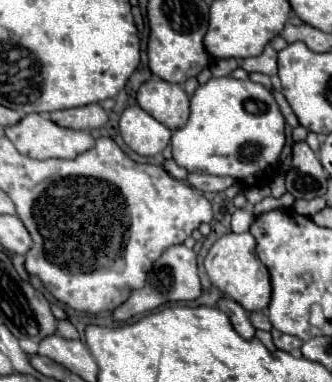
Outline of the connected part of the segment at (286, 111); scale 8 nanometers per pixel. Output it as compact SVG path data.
M273 90L273 96L275 96L275 100L277 100L277 104L279 104L279 108L281 108L281 112L283 112L283 116L285 116L285 120L287 120L287 124L295 128L295 126L299 124L299 120L297 120L297 116L293 114L293 110L291 110L291 106L287 104L287 100L285 100L285 96L281 94L281 90Z

